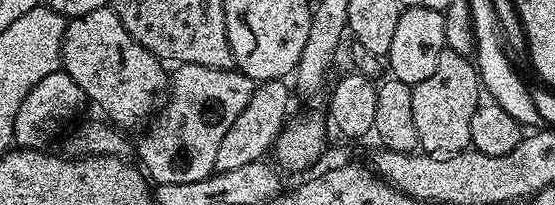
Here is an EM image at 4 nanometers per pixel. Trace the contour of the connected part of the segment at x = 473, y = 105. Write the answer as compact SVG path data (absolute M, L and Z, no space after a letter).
M446 49L441 52L441 60L437 60L437 69L426 80L421 80L412 86L413 92L413 120L417 124L417 136L420 147L432 156L446 156L460 154L462 150L471 146L469 124L473 120L473 112L481 104L481 83L476 63L468 55L458 54Z

